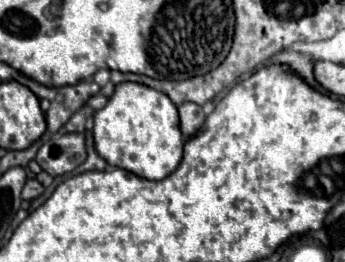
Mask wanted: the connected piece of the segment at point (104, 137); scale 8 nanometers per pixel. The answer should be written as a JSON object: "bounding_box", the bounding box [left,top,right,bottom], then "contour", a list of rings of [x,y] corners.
{"bounding_box":[94,82,184,180],"contour":[[[134,82],[116,86],[108,104],[94,114],[96,152],[112,166],[124,168],[146,180],[162,180],[172,174],[182,160],[184,138],[180,132],[178,110],[172,100],[154,88]]]}

